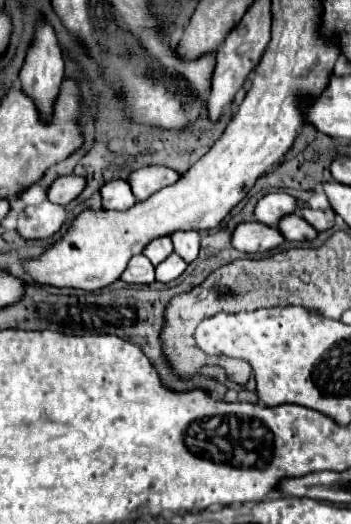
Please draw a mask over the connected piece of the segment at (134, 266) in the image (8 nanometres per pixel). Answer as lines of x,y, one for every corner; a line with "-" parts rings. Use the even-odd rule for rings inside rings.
135,255
131,257
127,269
123,271
121,279
125,283
153,283
155,281
155,267
145,255

